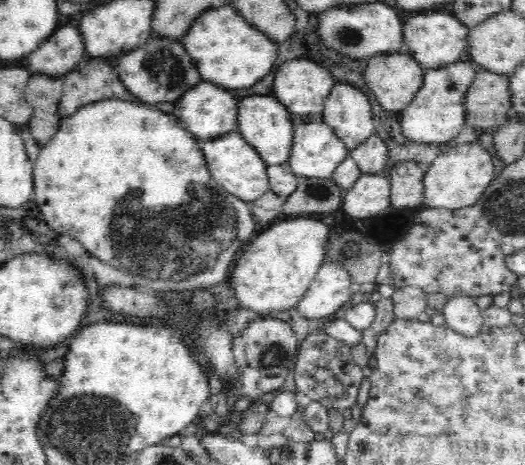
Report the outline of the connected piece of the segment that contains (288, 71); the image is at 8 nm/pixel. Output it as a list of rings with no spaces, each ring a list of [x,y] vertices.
[[[291,60],[291,62],[285,62],[274,75],[272,94],[287,107],[291,120],[298,123],[297,118],[300,116],[323,112],[325,100],[336,82],[330,69],[321,63],[311,62],[311,60]]]

